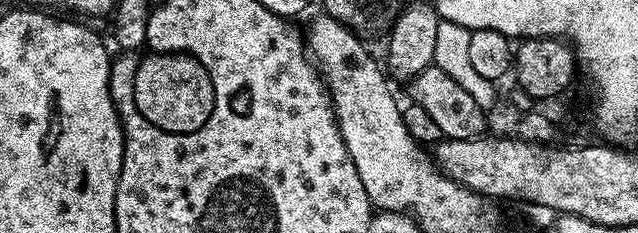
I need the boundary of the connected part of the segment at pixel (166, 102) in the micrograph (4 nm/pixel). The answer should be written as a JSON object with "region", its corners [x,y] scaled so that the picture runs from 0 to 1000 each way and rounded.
{"region":[[[237,223],[218,258],[212,451],[240,541],[260,567],[307,567],[328,524],[337,468],[337,373],[321,283],[290,223]]]}

